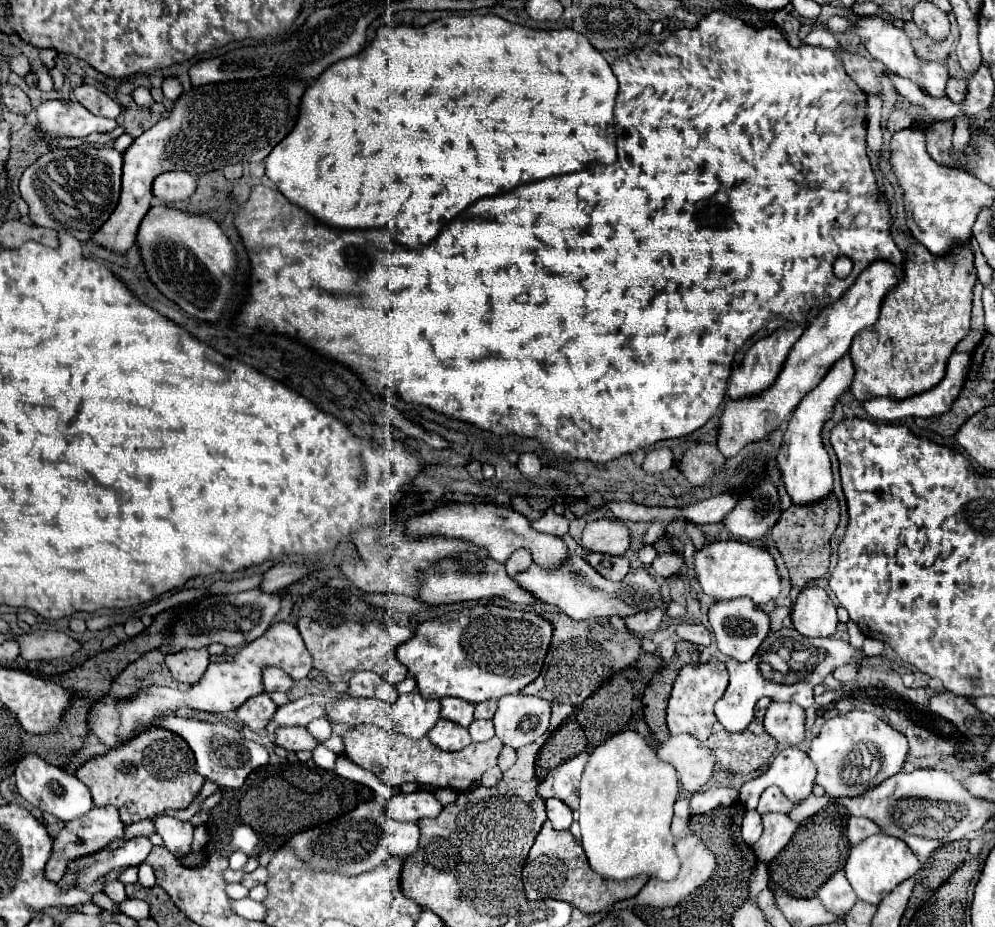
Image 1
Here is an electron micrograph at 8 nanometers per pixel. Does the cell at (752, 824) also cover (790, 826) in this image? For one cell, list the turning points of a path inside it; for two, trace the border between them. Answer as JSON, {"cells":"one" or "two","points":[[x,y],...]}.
{"cells":"two","points":[[751,845],[754,845],[756,842],[758,842],[760,836],[762,836],[763,834],[762,815]]}

